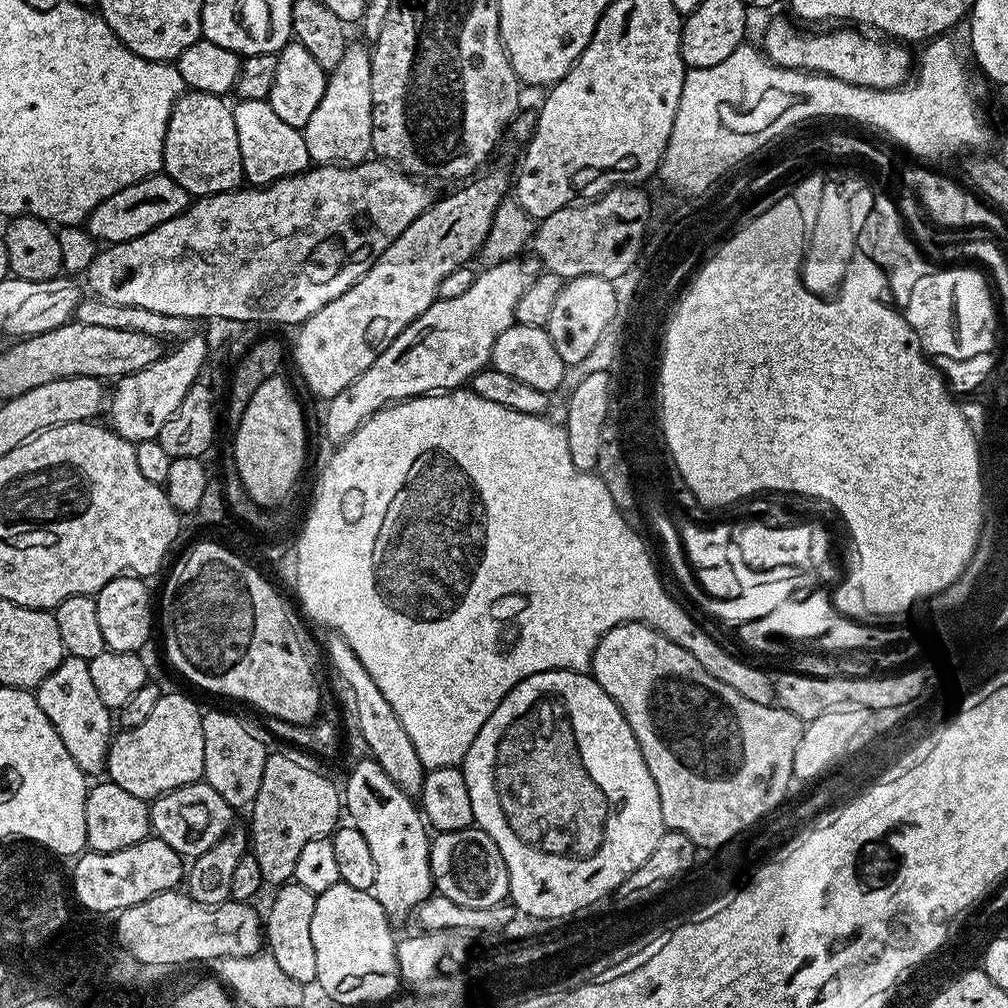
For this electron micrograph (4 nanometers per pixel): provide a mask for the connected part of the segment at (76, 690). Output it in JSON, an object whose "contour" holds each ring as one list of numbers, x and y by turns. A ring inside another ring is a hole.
{"contour":[[65,655,63,662,36,687,34,695,42,714,46,714,58,738,62,738,62,746,66,746,76,765,86,774,103,773,108,763,108,748,114,735,114,716,104,705,102,698,98,698,94,682,90,682,88,661]]}

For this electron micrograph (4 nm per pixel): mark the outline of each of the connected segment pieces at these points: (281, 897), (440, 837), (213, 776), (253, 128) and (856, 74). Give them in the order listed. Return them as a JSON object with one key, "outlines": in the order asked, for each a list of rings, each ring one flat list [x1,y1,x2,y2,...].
{"outlines":[[[295,882,281,884,275,889,268,916,263,917,266,948,287,977,303,986,313,983,318,974,318,957,314,955,314,942,310,938,310,918,314,918,317,893]],[[473,826,466,830,436,832,430,843,432,883,439,895,450,898,450,902,458,902,458,906,471,908,494,906,509,899,506,862,490,834]],[[208,712,202,715,202,746,204,747,203,783,209,784,234,810,247,809,258,798,258,786,262,786,262,770,266,770,266,758,270,754,267,748,242,721,228,712]],[[240,100,232,108,234,130,238,130,238,150,242,154,244,179,252,186,267,186,287,176,296,176,310,167,301,129,282,122,265,100]],[[772,20,764,28,762,51,778,66,796,68,800,72,821,72,823,76,833,76,854,86,878,90,900,87,913,71,914,56,904,49,907,47,903,43,875,35,863,36,860,33,863,31,852,26,836,26,833,32,812,32,807,36,802,29,795,28,800,26,788,20]]]}

